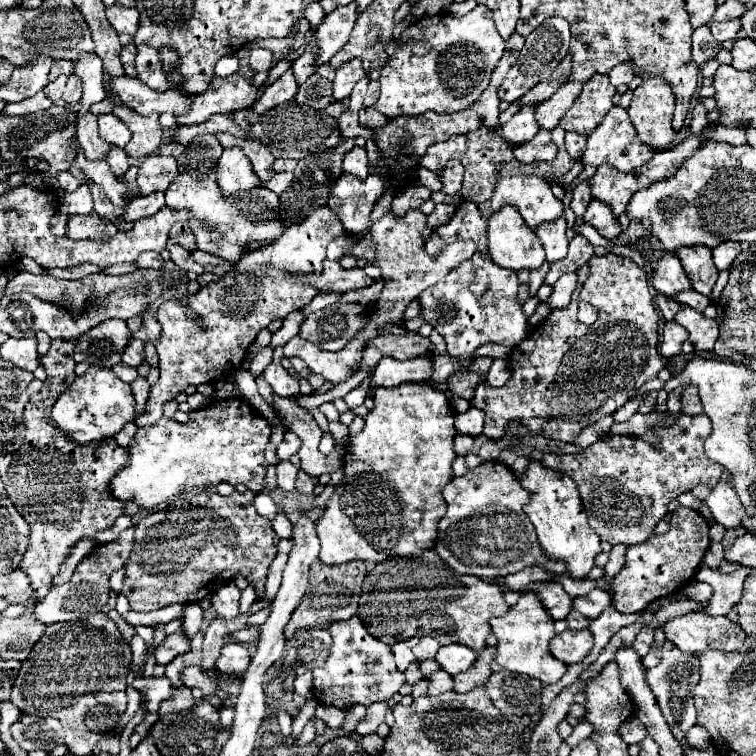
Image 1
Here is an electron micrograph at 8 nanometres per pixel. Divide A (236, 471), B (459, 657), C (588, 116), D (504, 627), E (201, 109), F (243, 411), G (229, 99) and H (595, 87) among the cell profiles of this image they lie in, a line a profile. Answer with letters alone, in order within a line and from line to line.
A F
B
C H
D
E G

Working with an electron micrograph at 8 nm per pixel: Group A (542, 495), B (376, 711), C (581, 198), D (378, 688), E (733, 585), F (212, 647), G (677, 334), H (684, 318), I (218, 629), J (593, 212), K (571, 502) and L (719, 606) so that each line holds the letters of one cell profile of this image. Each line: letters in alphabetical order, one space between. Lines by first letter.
A K
B
C
D
E L
F I
G
H
J

